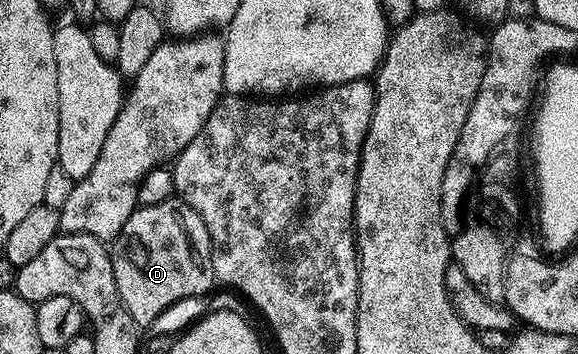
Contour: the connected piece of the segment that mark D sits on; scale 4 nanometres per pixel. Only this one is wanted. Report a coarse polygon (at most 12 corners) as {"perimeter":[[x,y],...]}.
{"perimeter":[[176,196],[111,243],[134,324],[217,285],[210,232]]}

